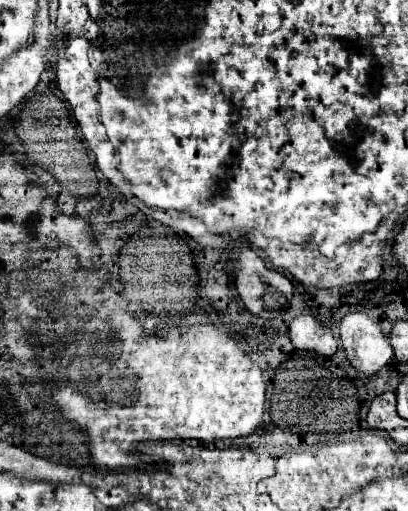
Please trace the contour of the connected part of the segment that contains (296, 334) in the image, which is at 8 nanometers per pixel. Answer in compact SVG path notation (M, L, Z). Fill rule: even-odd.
M300 315L290 323L290 341L300 351L314 351L322 357L332 357L336 353L336 337L324 325L320 325L312 315Z

